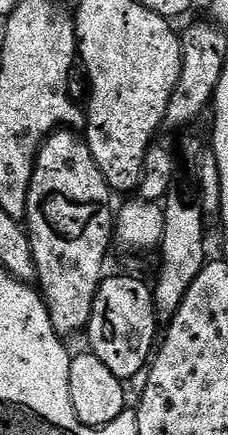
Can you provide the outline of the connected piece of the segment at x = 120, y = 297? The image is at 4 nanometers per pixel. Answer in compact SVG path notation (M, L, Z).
M106 276L91 311L87 330L88 348L96 357L103 359L103 363L107 363L111 375L128 379L136 373L144 374L159 337L157 321L159 322L159 314L153 306L153 290L148 284L144 285L137 277Z

